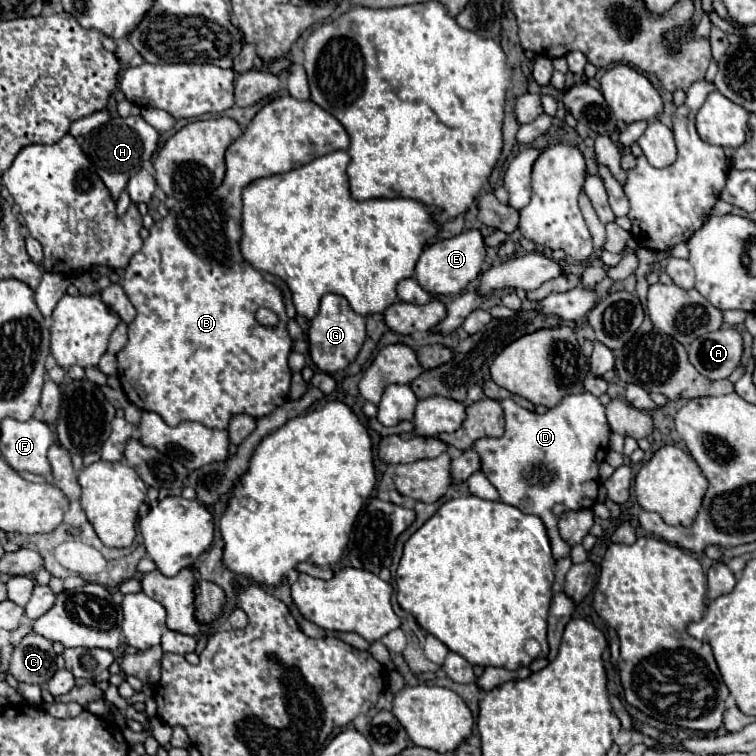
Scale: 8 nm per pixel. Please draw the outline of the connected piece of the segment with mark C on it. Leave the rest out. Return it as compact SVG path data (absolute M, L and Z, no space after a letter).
M37 633L23 637L11 655L9 673L21 683L47 683L55 673L55 651L51 641Z

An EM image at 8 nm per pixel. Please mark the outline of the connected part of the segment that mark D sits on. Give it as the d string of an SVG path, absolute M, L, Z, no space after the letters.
M579 393L571 395L571 399L563 399L555 409L549 409L543 415L531 413L523 407L519 407L511 399L501 401L505 411L505 433L499 439L479 439L475 441L473 449L481 457L481 471L491 481L491 485L497 489L499 499L507 505L515 505L523 513L535 513L537 517L543 517L543 523L547 525L547 533L551 537L553 545L553 557L555 561L569 557L571 547L559 537L557 531L557 515L553 513L555 505L563 505L565 509L589 509L597 501L597 487L599 487L599 475L597 469L601 461L607 455L609 449L609 435L611 427L605 419L605 407L593 393Z

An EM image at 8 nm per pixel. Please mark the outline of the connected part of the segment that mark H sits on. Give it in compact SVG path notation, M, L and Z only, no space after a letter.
M113 117L105 125L93 129L83 139L83 151L91 159L97 175L105 183L105 187L111 193L111 199L117 201L119 193L125 189L131 173L137 173L143 165L143 161L151 159L159 143L159 133L147 125L141 117Z

